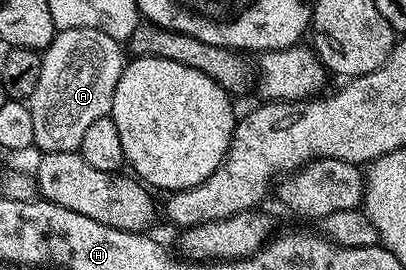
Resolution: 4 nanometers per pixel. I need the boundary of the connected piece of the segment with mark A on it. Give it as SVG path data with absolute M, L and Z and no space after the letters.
M64 29L55 31L54 41L42 52L40 82L36 82L36 90L28 101L32 114L34 148L39 153L78 151L88 126L92 126L92 122L96 122L96 118L110 115L112 98L116 94L116 82L120 82L120 74L127 63L123 45L116 38L110 38L100 30Z

